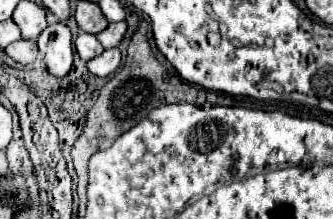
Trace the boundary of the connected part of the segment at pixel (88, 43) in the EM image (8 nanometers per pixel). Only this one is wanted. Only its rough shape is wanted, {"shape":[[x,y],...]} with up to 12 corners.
{"shape":[[80,32],[76,52],[84,62],[104,52],[94,34]]}

